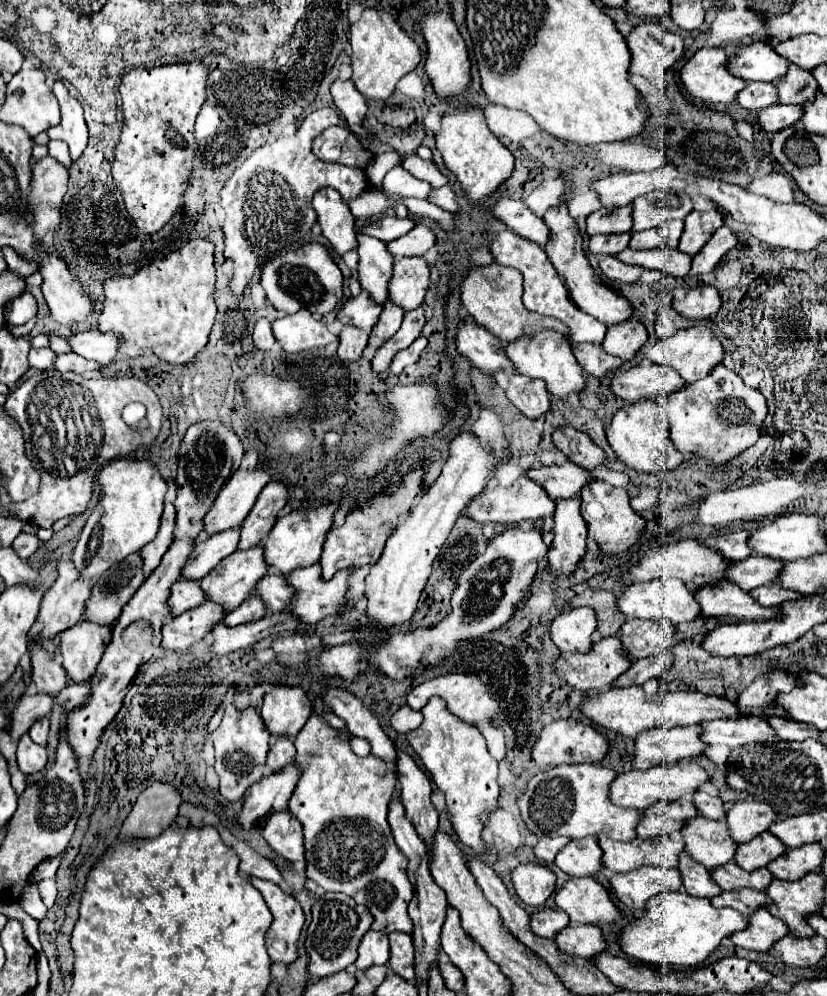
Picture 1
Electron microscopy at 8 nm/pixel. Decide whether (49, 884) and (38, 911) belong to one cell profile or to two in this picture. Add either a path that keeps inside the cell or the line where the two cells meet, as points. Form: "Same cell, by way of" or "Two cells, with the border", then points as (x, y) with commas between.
Two cells, with the border (38, 884), (41, 899), (48, 908)

